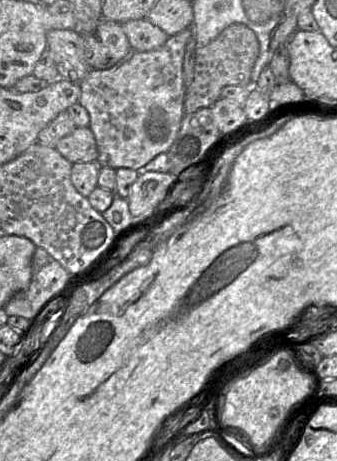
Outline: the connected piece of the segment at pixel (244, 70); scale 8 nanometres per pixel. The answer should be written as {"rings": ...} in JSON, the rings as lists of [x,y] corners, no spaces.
{"rings":[[[240,23],[230,24],[208,45],[196,49],[193,79],[184,97],[184,113],[191,114],[202,108],[211,108],[226,86],[252,87],[251,71],[259,50],[255,33]]]}

